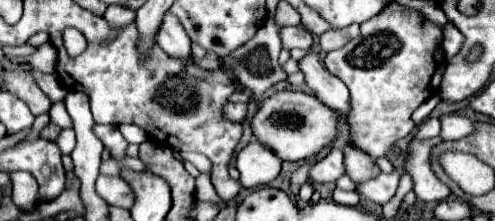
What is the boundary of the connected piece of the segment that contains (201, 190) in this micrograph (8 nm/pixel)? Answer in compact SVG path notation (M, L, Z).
M199 173L199 177L195 179L195 183L197 183L197 199L201 199L201 201L215 201L217 205L225 205L219 197L217 197L217 193L215 193L215 189L213 189L213 185L211 185L211 179L209 179L209 173Z

